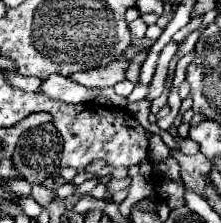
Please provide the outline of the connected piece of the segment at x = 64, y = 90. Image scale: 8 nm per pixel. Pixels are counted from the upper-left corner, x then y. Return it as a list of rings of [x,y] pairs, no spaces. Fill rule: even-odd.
[[[53,74],[51,78],[47,78],[43,82],[43,92],[47,92],[47,96],[61,100],[61,102],[69,102],[69,104],[81,104],[81,102],[91,102],[97,100],[97,88],[87,88],[81,86],[77,82],[71,82],[71,78],[65,76],[57,76]]]

